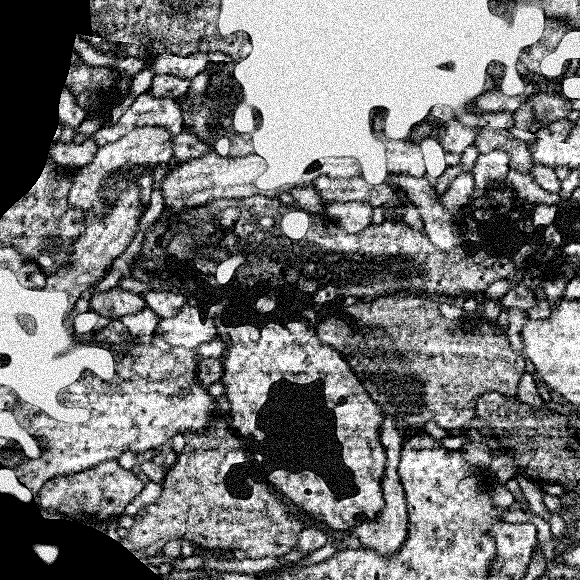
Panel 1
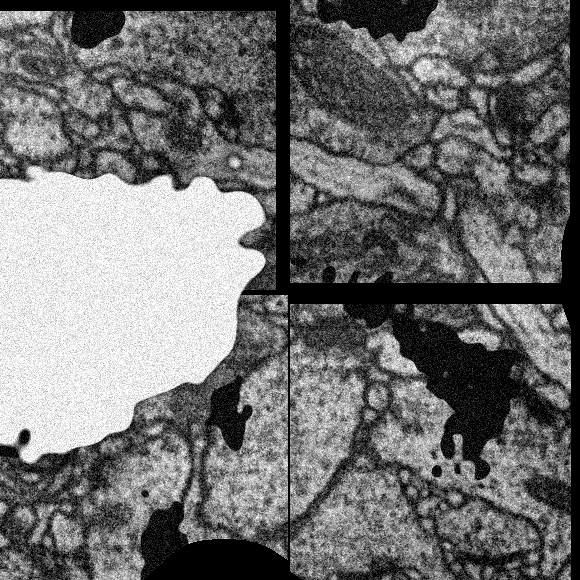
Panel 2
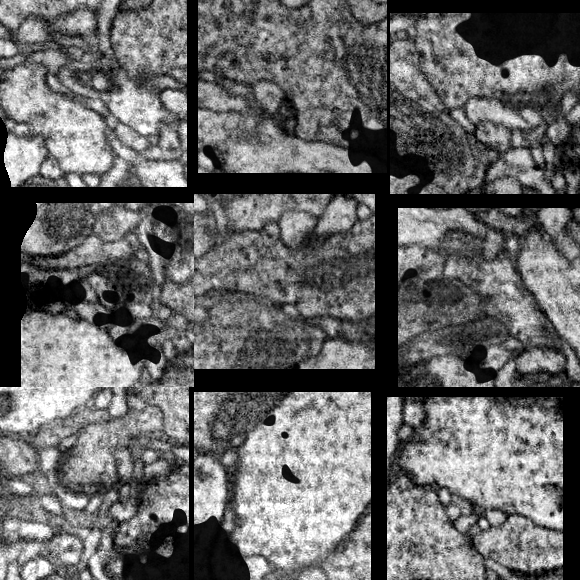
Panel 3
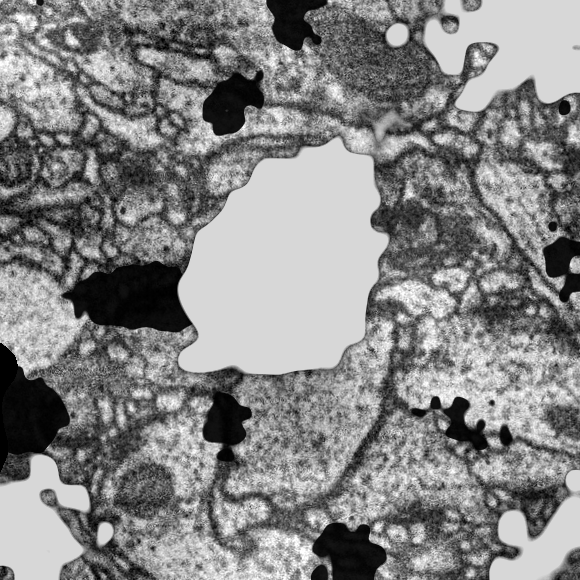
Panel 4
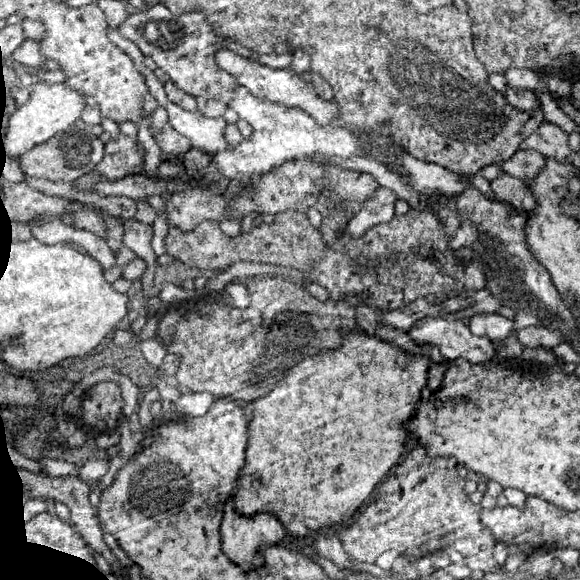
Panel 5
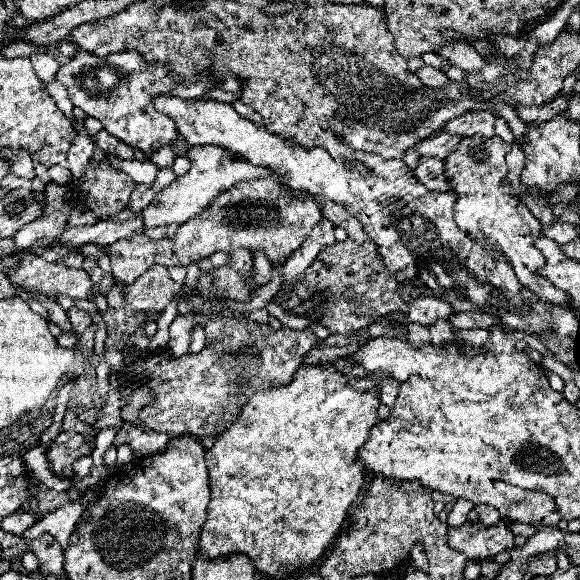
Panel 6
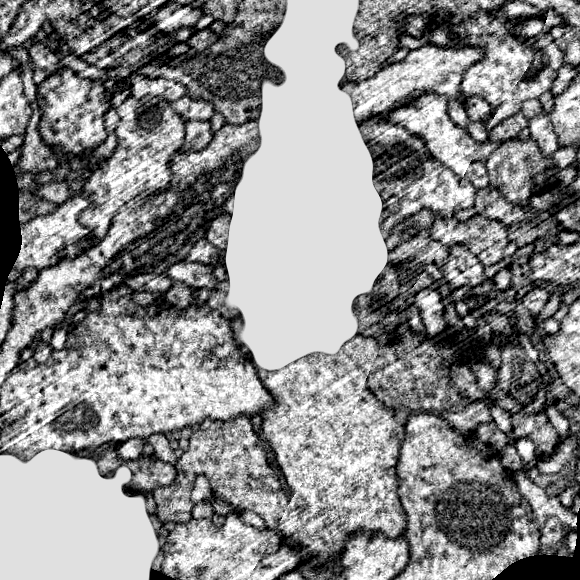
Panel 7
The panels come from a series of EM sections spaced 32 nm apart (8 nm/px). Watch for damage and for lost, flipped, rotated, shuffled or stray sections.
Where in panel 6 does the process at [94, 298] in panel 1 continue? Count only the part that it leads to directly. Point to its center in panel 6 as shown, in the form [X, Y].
[470, 320]

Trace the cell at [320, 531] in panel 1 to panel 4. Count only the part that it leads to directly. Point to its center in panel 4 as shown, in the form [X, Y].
[317, 517]

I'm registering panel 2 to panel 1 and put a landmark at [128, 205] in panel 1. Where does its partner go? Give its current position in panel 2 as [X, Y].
[477, 220]

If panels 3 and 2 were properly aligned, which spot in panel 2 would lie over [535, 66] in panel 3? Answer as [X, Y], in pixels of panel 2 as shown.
[483, 26]

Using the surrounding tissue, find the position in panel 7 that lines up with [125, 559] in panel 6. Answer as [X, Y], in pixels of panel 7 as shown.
[476, 538]

